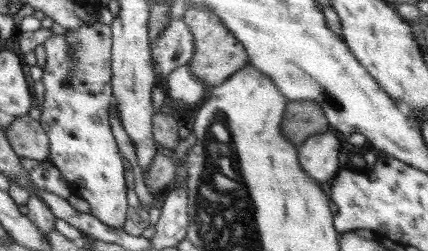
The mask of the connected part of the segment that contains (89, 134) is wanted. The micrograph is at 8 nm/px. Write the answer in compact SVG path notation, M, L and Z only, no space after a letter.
M86 22L80 28L68 29L63 35L52 35L45 42L46 64L42 81L45 87L41 118L39 124L49 138L49 156L47 160L59 169L61 177L67 181L72 194L89 203L90 213L103 224L113 228L123 228L127 216L127 185L125 183L125 166L117 150L115 138L109 126L109 106L111 106L111 85L113 74L111 68L111 29L96 22Z

